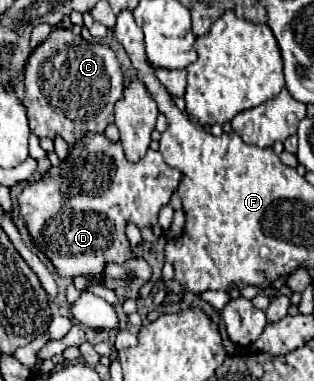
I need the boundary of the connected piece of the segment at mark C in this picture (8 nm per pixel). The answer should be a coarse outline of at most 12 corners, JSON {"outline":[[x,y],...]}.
{"outline":[[52,29],[24,75],[34,135],[68,145],[114,123],[108,45]]}

